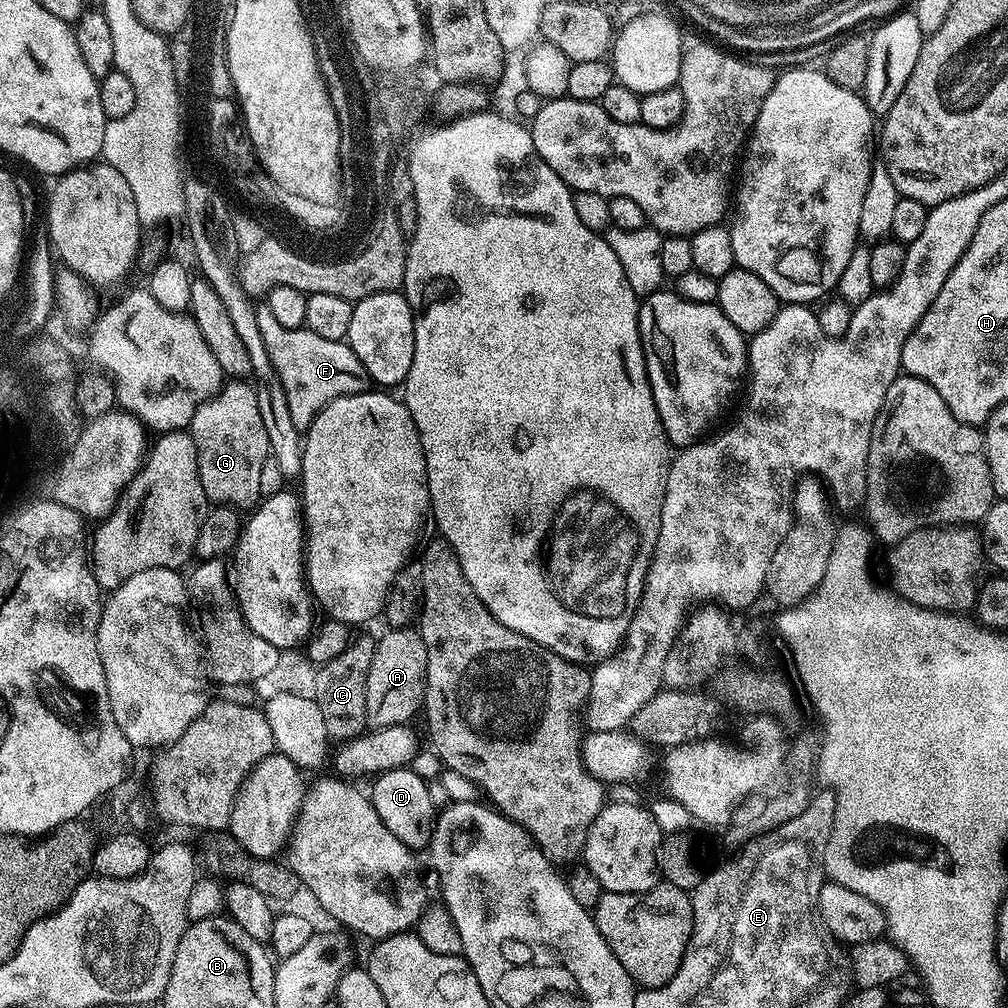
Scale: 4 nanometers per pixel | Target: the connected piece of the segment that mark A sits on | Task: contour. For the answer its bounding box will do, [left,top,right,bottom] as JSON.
[366,629,426,729]

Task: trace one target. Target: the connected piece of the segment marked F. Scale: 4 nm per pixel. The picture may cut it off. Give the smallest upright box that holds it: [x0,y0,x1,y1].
[255,302,370,430]

